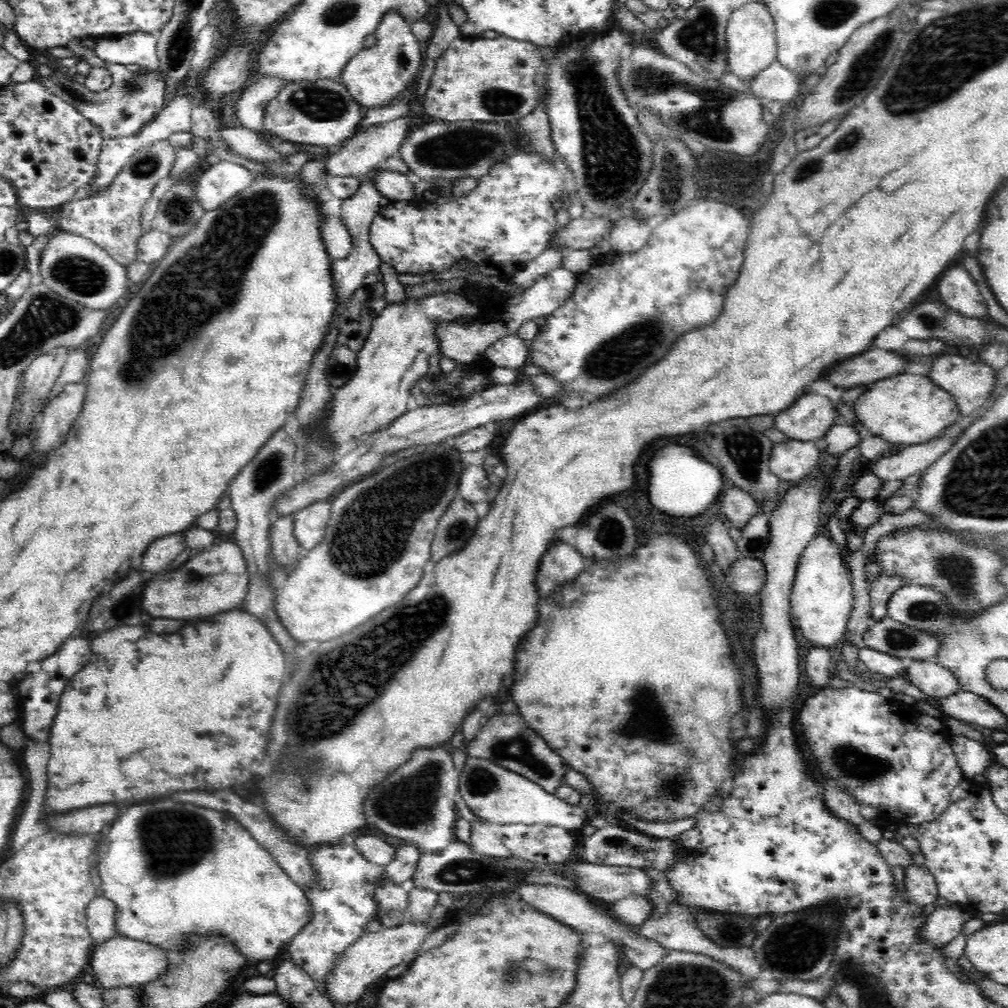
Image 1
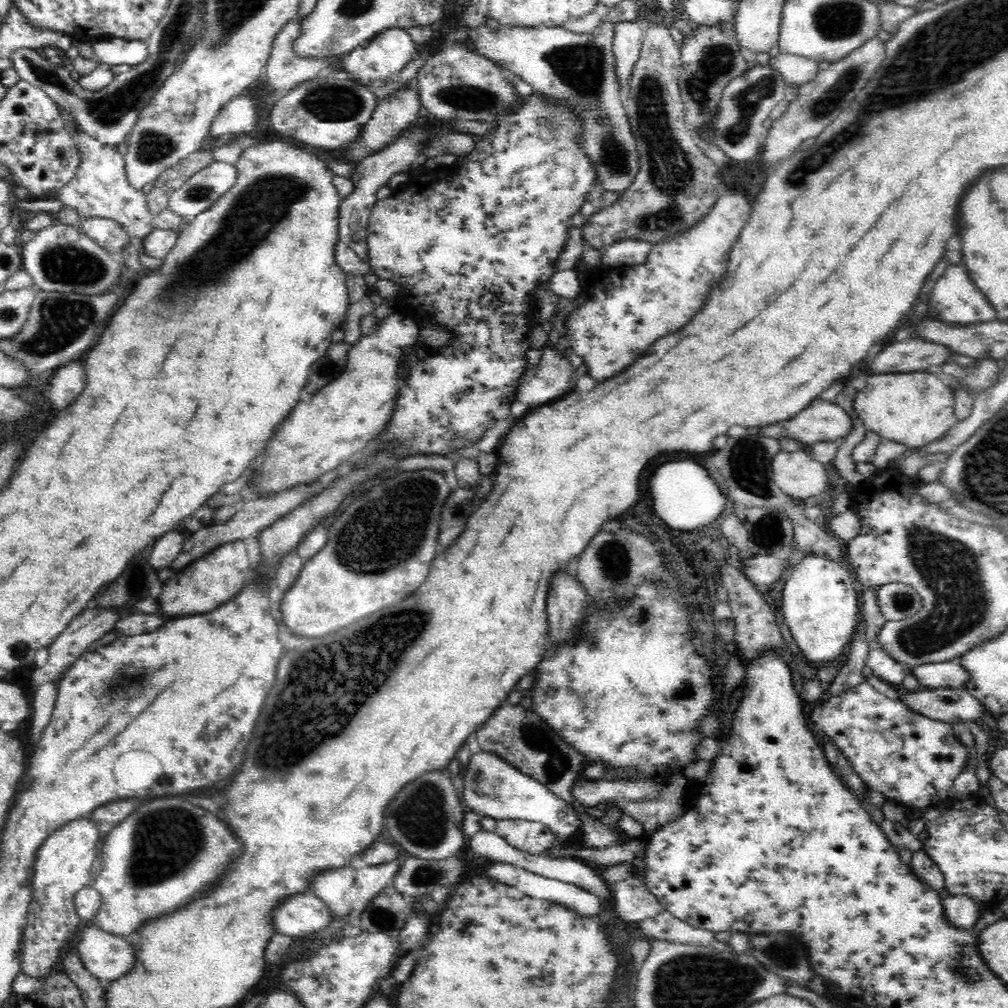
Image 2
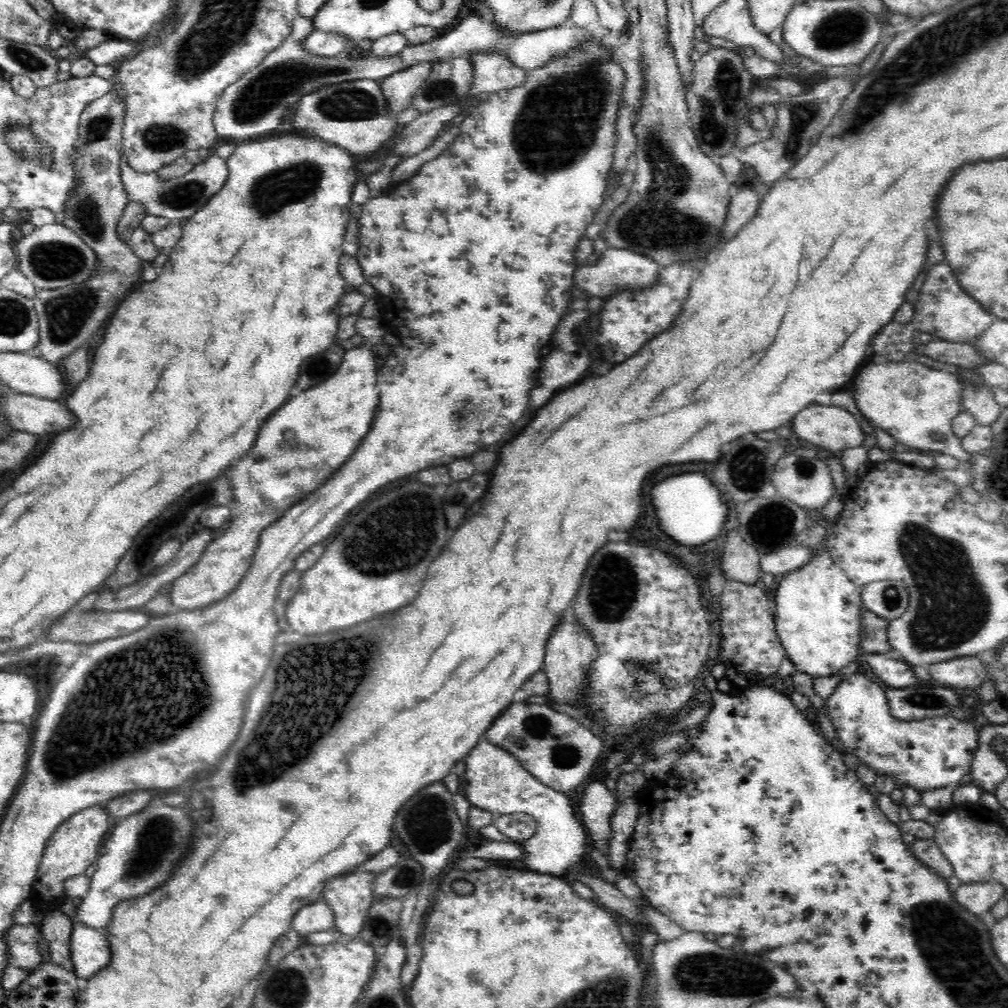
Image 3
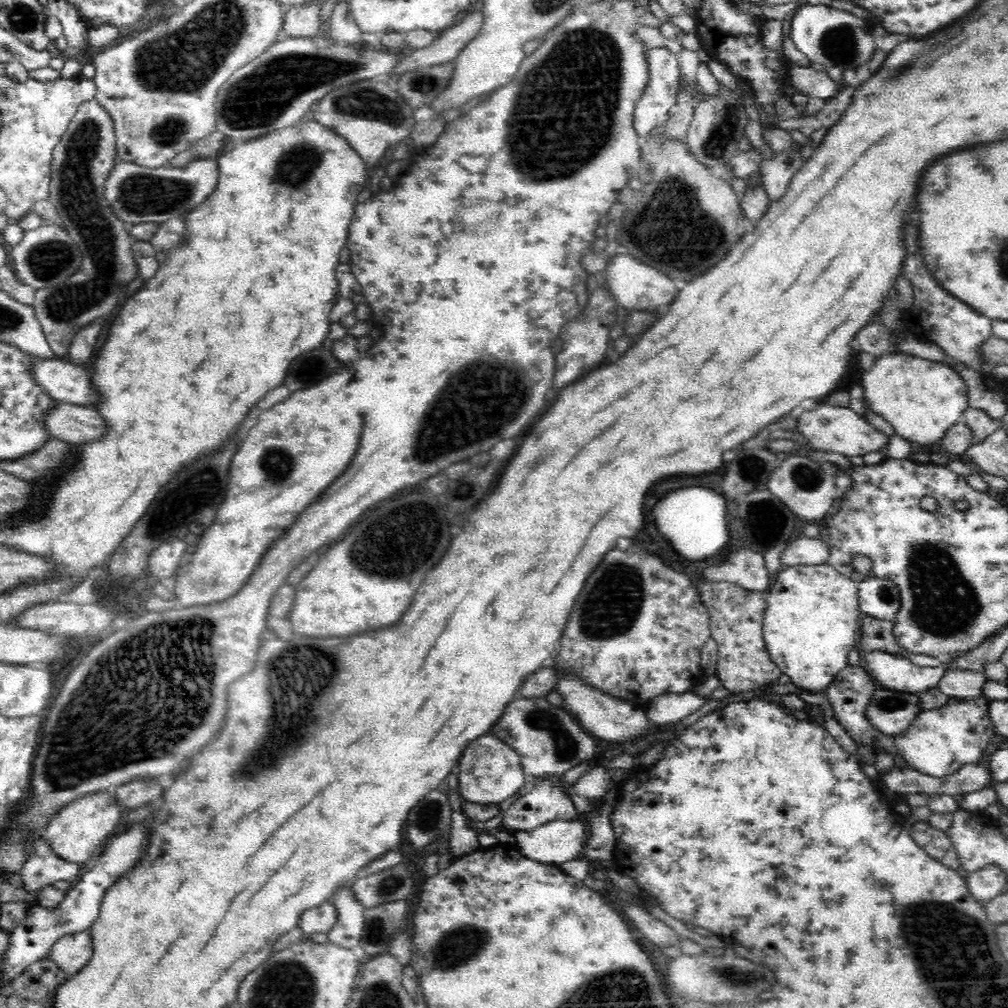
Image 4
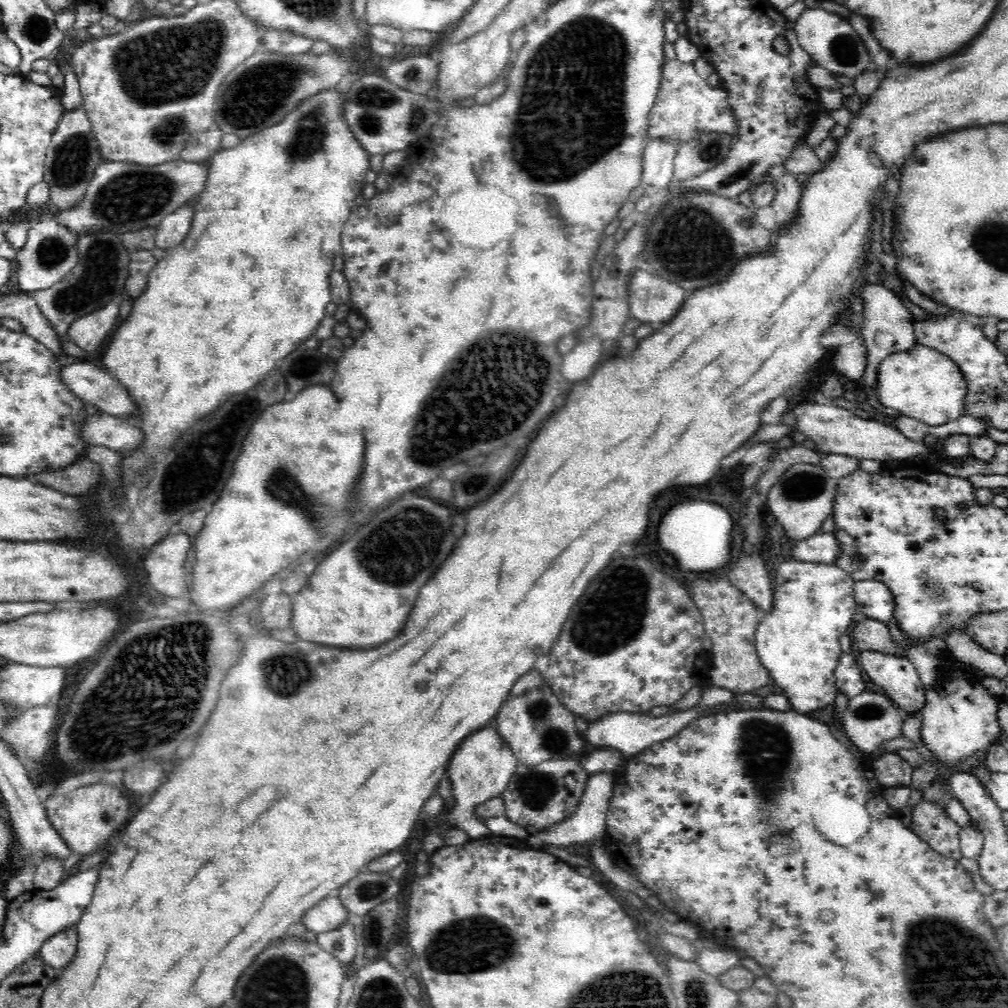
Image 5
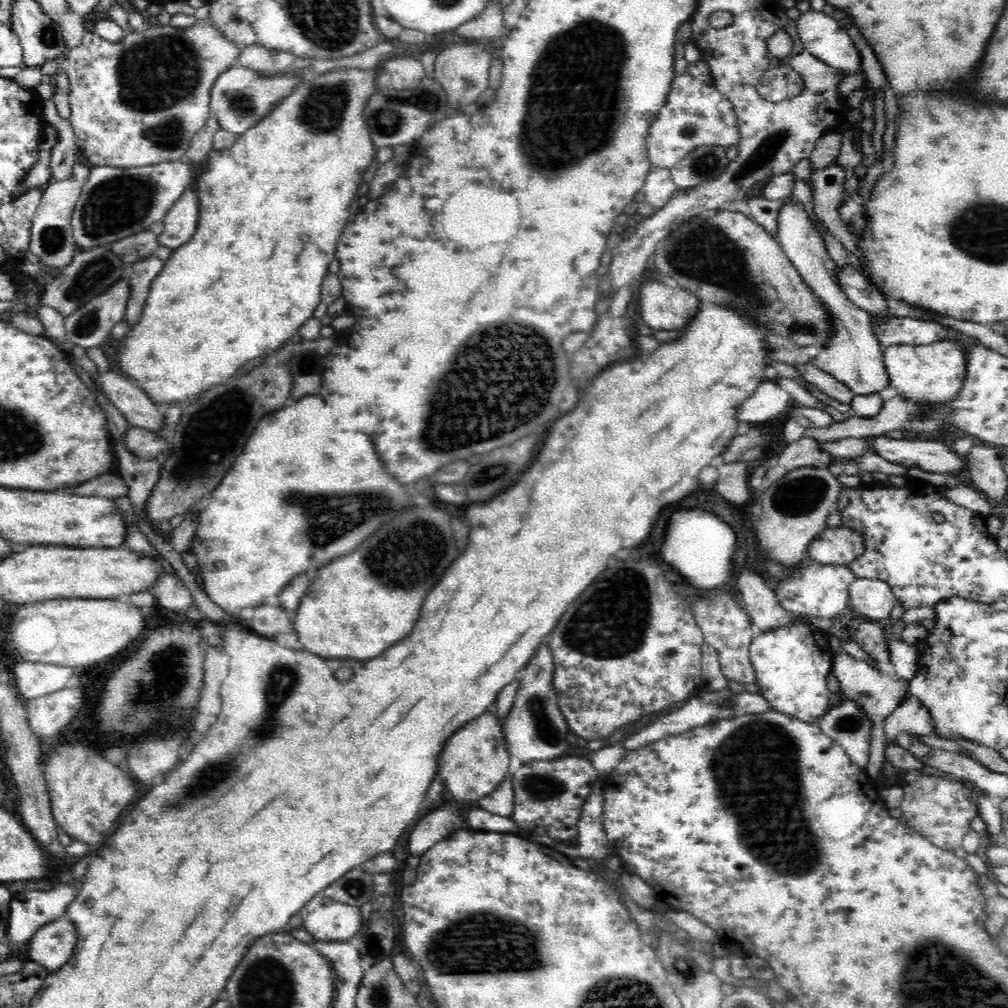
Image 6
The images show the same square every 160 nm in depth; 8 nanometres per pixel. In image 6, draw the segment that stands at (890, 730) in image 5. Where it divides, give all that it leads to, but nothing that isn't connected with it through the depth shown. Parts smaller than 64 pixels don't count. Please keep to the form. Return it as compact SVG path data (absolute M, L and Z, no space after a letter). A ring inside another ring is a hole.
M845 699L820 717L818 724L824 734L844 748L856 766L866 770L873 742L873 724L858 703Z

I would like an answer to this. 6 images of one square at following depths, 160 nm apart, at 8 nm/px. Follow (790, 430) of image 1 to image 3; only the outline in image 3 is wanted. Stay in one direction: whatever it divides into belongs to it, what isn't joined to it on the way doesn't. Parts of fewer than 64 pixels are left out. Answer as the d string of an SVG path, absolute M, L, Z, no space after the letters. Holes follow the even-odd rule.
M816 402L798 412L790 424L799 439L832 452L864 444L867 432L848 410Z

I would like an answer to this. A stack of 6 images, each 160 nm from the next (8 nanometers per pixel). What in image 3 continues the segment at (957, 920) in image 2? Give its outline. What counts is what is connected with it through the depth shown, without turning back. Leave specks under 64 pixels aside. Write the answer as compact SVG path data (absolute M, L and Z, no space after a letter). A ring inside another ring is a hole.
M972 882L961 884L953 893L955 901L968 912L983 918L990 908L1004 898L1006 887L999 882Z

